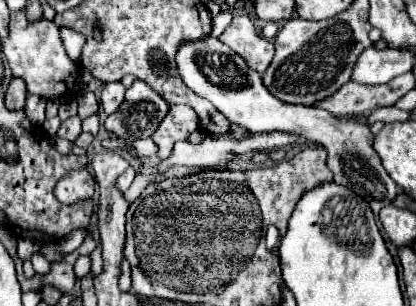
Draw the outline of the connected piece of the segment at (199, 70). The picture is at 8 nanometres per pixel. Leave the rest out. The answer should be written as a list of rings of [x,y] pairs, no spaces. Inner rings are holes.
[[[212,35],[196,41],[184,41],[176,53],[176,65],[184,85],[194,89],[194,93],[198,93],[200,97],[208,99],[230,123],[246,127],[252,133],[290,131],[308,137],[314,143],[320,143],[328,151],[328,169],[334,173],[334,183],[350,187],[370,205],[374,215],[378,215],[384,205],[390,205],[394,201],[396,183],[388,177],[380,157],[372,149],[374,133],[364,123],[338,119],[328,115],[328,111],[314,107],[282,103],[266,91],[260,73],[250,71],[240,55],[234,55],[230,47],[226,47]],[[352,155],[360,159],[352,159]]]

